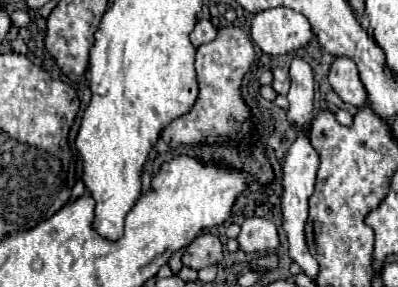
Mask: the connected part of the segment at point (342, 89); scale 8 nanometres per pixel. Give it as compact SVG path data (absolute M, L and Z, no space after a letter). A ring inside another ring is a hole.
M336 58L330 66L328 80L334 92L352 106L364 106L366 102L366 88L358 76L358 68L350 58Z

